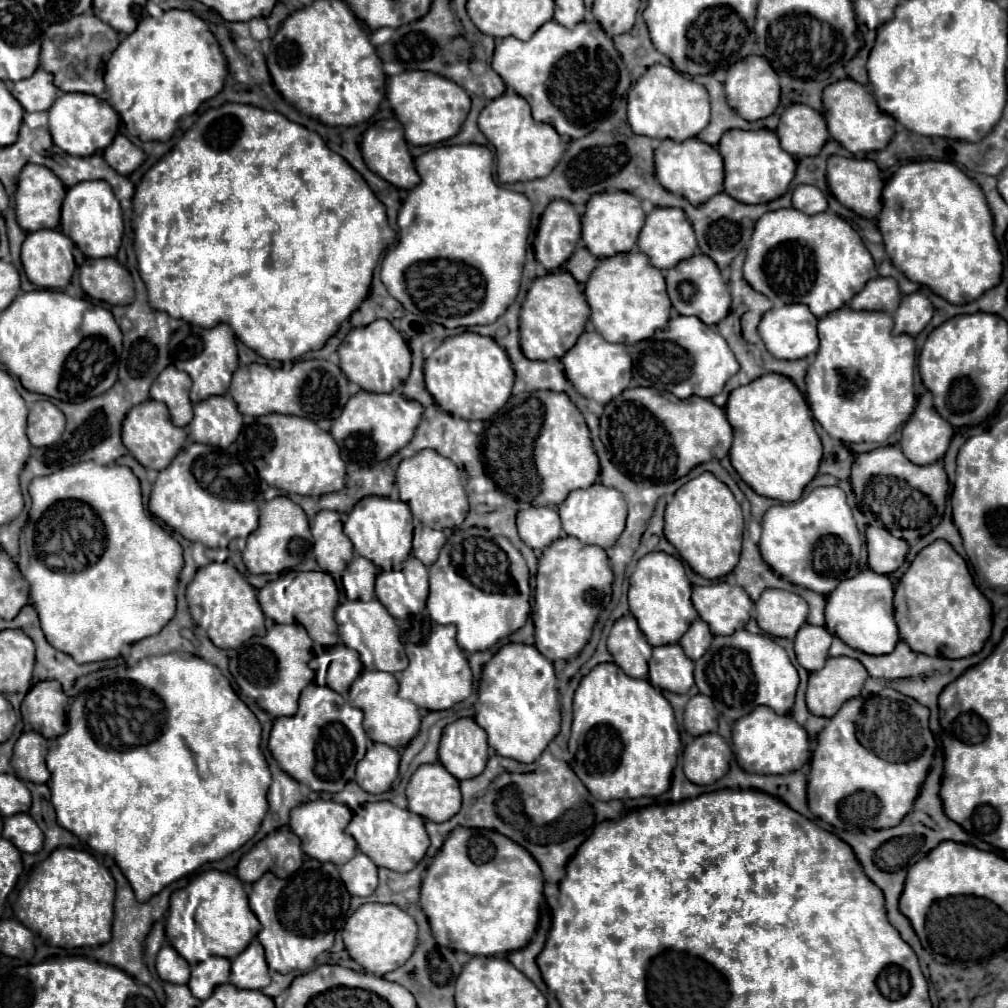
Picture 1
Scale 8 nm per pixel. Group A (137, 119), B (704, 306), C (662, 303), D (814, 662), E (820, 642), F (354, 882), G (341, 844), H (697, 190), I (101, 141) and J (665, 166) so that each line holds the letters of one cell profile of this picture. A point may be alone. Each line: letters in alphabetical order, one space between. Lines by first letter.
A
B
C
D E
F
G
H J
I

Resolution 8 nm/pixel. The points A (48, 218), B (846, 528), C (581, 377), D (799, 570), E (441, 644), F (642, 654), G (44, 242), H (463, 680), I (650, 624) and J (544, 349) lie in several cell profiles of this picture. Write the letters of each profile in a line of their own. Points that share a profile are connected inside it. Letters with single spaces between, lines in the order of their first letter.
A
B D
C
E H
F
G
I
J

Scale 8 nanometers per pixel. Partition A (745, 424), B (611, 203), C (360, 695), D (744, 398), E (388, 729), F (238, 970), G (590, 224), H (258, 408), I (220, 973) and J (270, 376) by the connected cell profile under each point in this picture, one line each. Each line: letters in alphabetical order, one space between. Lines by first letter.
A D
B G
C E
F
H J
I

